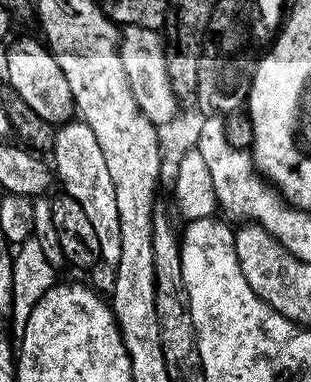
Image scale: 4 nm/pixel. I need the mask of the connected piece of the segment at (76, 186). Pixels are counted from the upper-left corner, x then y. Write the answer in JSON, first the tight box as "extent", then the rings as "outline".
{"extent":[50,121,122,265],"outline":[[[82,121],[59,124],[56,127],[54,145],[50,152],[50,163],[54,168],[54,175],[58,183],[60,181],[64,186],[61,187],[63,194],[74,197],[74,201],[78,201],[78,205],[82,205],[82,210],[86,212],[86,218],[90,220],[98,237],[101,260],[105,264],[108,262],[108,265],[114,265],[118,261],[118,257],[122,257],[122,229],[118,229],[118,201],[114,198],[114,181],[110,181],[110,169],[102,158],[102,148],[94,138],[94,132],[90,130],[90,125],[86,125]]]}

